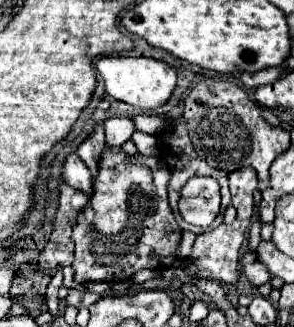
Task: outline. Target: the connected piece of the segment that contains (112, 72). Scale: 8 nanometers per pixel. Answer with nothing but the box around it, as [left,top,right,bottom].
[96,55,176,111]

